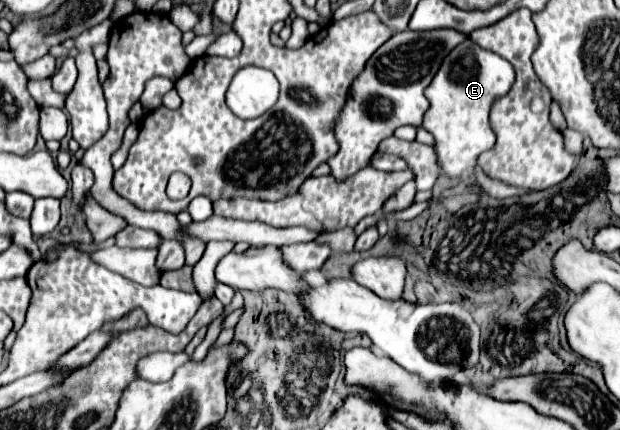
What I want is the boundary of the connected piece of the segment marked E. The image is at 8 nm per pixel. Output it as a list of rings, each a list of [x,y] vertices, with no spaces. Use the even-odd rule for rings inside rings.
[[[470,38],[444,58],[438,74],[424,90],[430,100],[430,110],[426,112],[422,128],[434,136],[438,166],[450,180],[460,180],[464,174],[472,174],[478,164],[478,156],[494,148],[496,136],[490,128],[490,110],[492,104],[512,88],[512,84],[514,70],[510,62],[494,52],[480,50],[478,44],[470,42]]]

